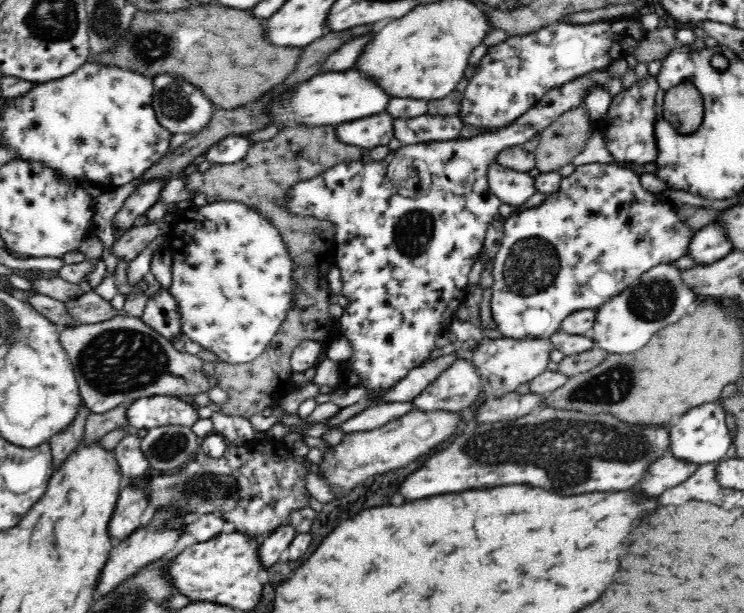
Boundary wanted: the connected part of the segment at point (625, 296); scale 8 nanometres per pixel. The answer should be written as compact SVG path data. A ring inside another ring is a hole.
M672 262L658 264L641 274L618 296L596 309L596 320L589 335L598 348L614 354L628 354L642 348L652 334L678 322L701 297L681 279L681 270Z

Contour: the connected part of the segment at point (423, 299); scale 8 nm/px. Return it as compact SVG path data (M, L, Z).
M602 69L601 71L594 71L588 73L581 79L568 81L563 85L550 89L546 94L537 102L537 104L529 108L529 110L514 123L511 123L508 127L498 128L496 131L483 132L475 134L473 137L460 137L454 140L438 140L428 141L418 144L408 144L400 146L395 151L390 151L382 160L350 160L348 162L340 162L334 164L332 168L325 170L320 176L315 176L310 180L305 180L296 183L289 192L287 198L287 206L291 208L295 214L302 214L305 216L312 216L313 220L326 220L333 224L333 236L334 236L334 248L335 248L335 264L340 269L340 278L342 281L342 287L340 294L344 296L348 303L342 308L343 313L337 322L337 326L340 335L347 338L351 346L350 357L337 363L338 372L346 374L350 373L356 375L358 381L354 384L349 383L349 379L339 378L343 380L338 388L349 389L350 387L364 387L366 389L366 399L369 401L370 406L380 405L386 403L385 394L396 384L399 383L407 374L408 371L414 367L420 366L423 362L430 360L431 353L436 346L434 340L442 334L443 331L447 331L455 318L455 312L458 310L458 306L463 304L464 298L466 298L467 286L466 278L470 274L470 269L477 262L478 252L482 250L482 244L484 244L484 238L486 236L487 228L490 223L494 221L494 218L498 216L498 208L503 203L492 191L488 182L488 168L496 160L498 153L502 152L505 148L513 147L516 145L524 145L529 142L530 138L540 134L544 128L550 126L552 122L558 116L570 110L570 108L576 108L576 106L583 105L582 96L586 94L586 88L590 84L595 82L606 82L608 78L608 71Z

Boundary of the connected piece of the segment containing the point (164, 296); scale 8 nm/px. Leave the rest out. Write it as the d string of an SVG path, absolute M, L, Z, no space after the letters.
M163 291L148 299L143 315L140 317L150 328L162 335L162 338L174 346L182 332L182 317L176 299Z

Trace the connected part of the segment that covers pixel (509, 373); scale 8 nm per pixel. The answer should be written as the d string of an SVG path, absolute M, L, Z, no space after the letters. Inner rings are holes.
M506 338L484 339L476 350L466 354L475 368L481 372L483 392L487 399L500 398L514 392L519 385L530 382L542 372L546 372L550 353L555 349L549 338Z

